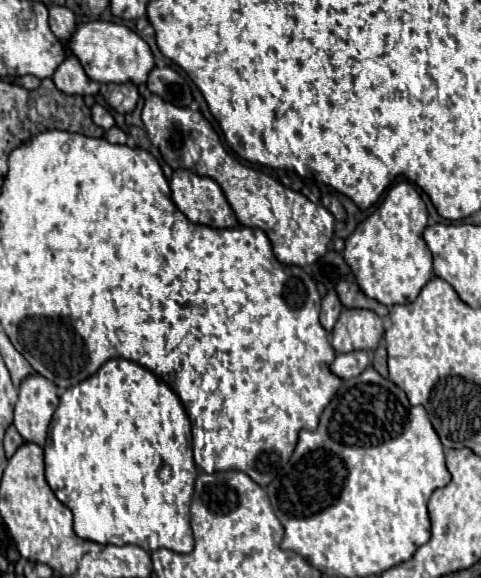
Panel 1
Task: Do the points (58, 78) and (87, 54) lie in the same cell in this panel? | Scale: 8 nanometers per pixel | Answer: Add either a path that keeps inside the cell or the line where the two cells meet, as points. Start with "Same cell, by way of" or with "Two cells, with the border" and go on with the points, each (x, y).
Two cells, with the border (72, 54), (83, 65), (84, 72), (93, 81), (104, 86)

